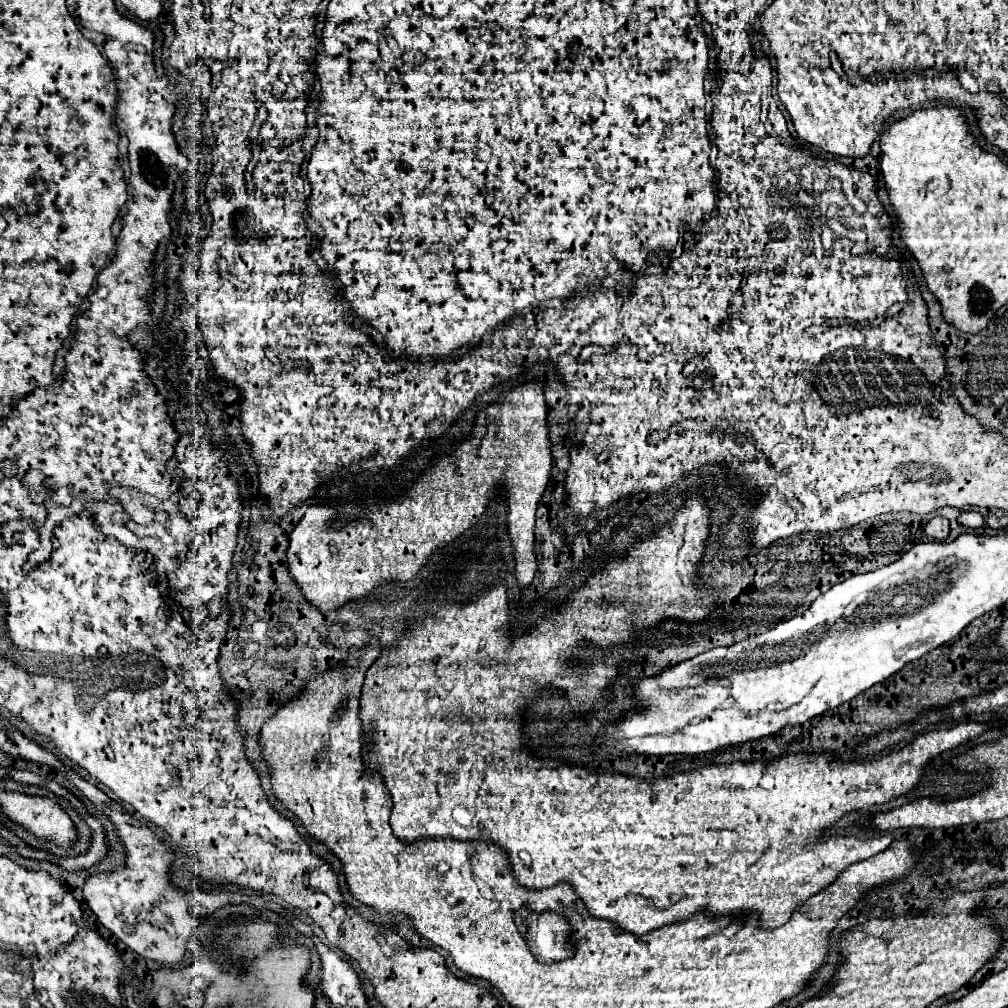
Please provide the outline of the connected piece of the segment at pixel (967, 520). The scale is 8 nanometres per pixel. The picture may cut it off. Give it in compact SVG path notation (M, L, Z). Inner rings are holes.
M966 510L966 512L960 512L958 524L966 526L966 528L980 528L984 524L984 520L982 520L982 514L978 514L974 510Z

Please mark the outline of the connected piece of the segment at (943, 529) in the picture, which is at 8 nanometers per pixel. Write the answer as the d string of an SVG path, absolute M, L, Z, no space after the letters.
M934 516L928 524L926 524L926 534L934 540L946 540L950 534L950 526L948 526L948 518L944 516Z

